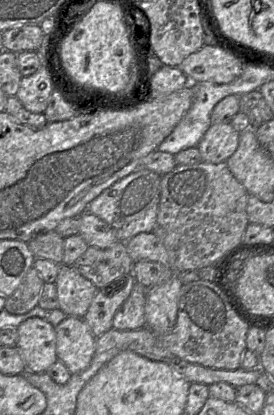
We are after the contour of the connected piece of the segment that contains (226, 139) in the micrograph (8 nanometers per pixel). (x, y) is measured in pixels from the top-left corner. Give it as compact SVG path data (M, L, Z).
M212 123L197 145L202 162L226 162L238 147L239 135L230 123Z

